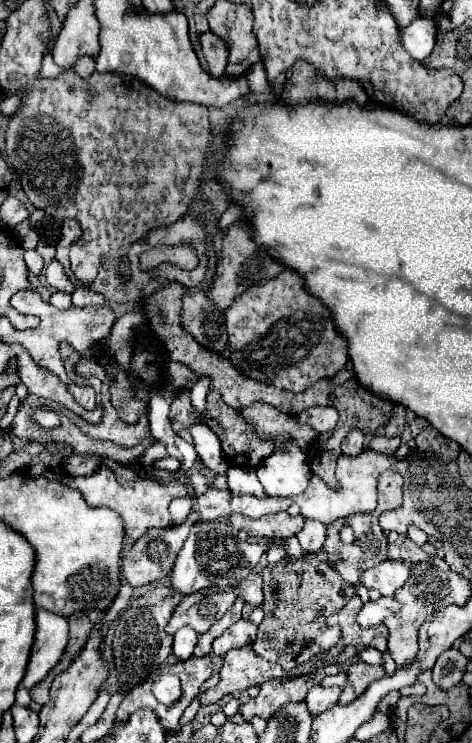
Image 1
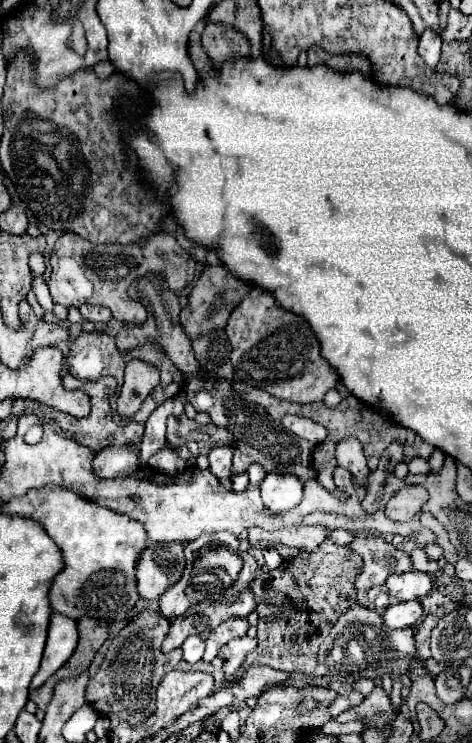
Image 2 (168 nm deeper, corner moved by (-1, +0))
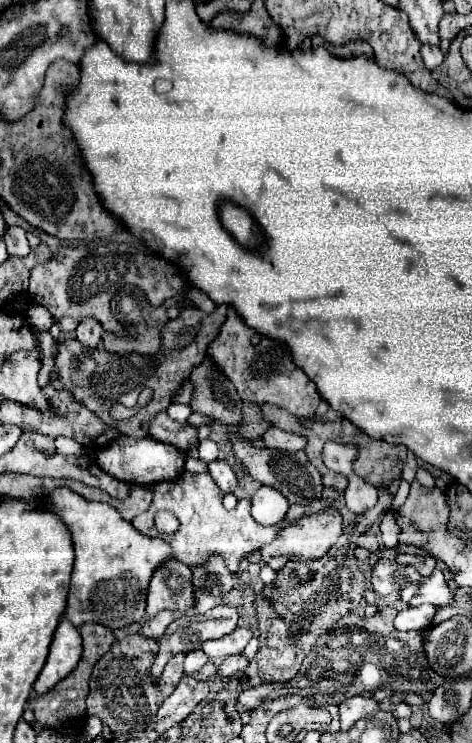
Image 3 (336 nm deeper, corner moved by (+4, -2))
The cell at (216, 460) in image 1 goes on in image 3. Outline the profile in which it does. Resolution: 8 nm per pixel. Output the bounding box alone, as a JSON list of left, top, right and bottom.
[207,459,237,493]

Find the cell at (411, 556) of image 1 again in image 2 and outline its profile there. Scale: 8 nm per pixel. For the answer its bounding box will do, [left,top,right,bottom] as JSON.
[410,547,434,573]

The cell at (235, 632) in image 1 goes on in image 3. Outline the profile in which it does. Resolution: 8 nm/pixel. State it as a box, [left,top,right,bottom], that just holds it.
[217,655,249,677]

